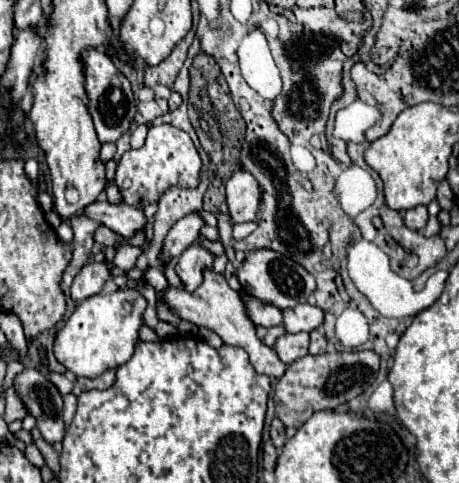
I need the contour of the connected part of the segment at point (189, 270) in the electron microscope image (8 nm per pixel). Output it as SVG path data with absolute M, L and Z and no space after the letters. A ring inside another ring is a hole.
M192 243L180 257L176 265L176 273L182 279L186 291L192 291L202 281L202 271L212 269L212 253L202 249L198 243Z

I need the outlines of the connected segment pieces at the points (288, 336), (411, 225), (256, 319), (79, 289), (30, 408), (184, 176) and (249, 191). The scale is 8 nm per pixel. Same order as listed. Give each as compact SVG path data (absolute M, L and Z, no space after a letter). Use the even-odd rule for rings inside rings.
M284 333L282 337L276 339L276 345L274 345L274 351L278 353L280 361L290 365L294 363L296 359L308 355L308 333Z
M418 205L418 207L408 209L408 211L404 213L404 225L406 225L408 229L422 231L422 229L426 227L426 223L428 223L428 211L426 211L424 205Z
M246 295L246 313L252 319L254 325L262 325L262 327L276 327L282 325L282 311L274 305L266 305L262 301L258 301L252 295Z
M88 263L84 269L74 277L74 283L70 287L70 297L80 303L96 293L102 291L104 283L110 279L112 263Z
M24 369L14 379L14 389L26 411L36 417L38 429L48 443L64 439L62 395L38 369Z
M158 125L150 127L146 141L140 149L128 149L116 167L116 185L120 189L122 201L130 207L144 209L148 203L158 201L164 191L168 191L174 185L182 187L196 187L198 185L198 173L200 173L200 155L182 129L176 129L172 125ZM124 179L132 181L130 189L122 189Z
M238 171L226 183L228 219L232 225L256 221L260 211L260 189L250 173Z

